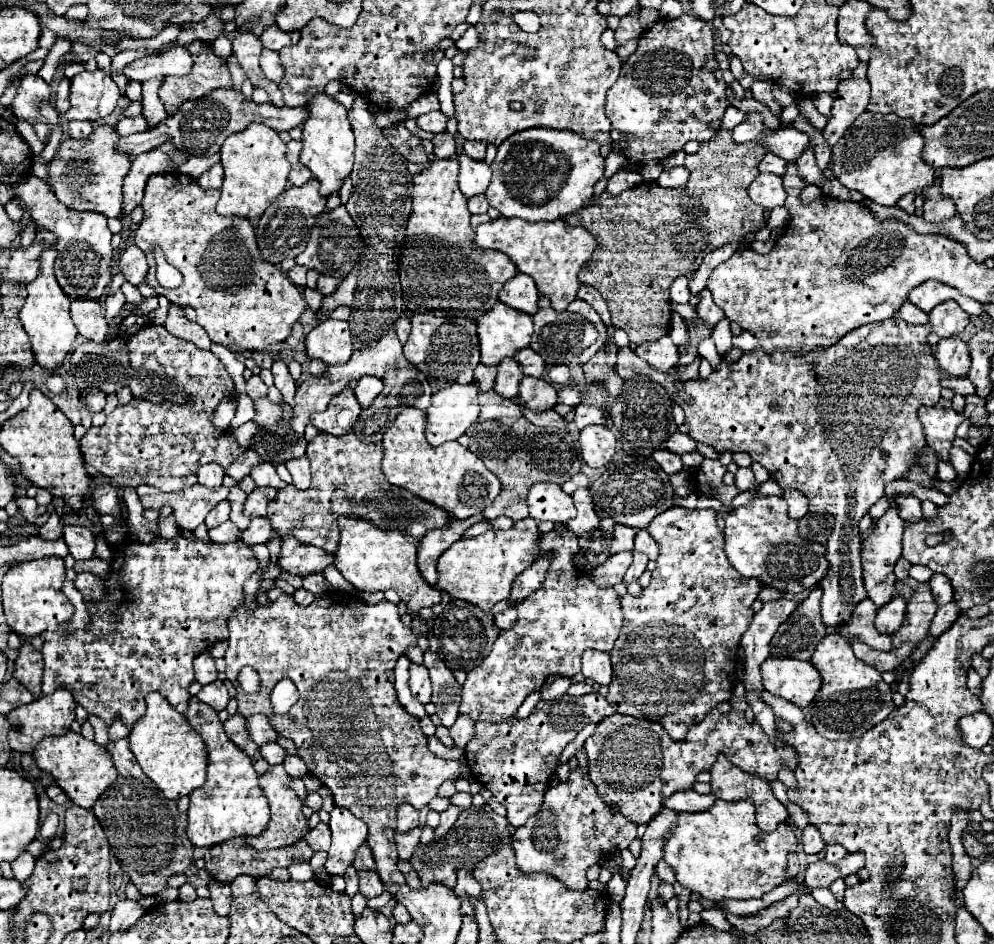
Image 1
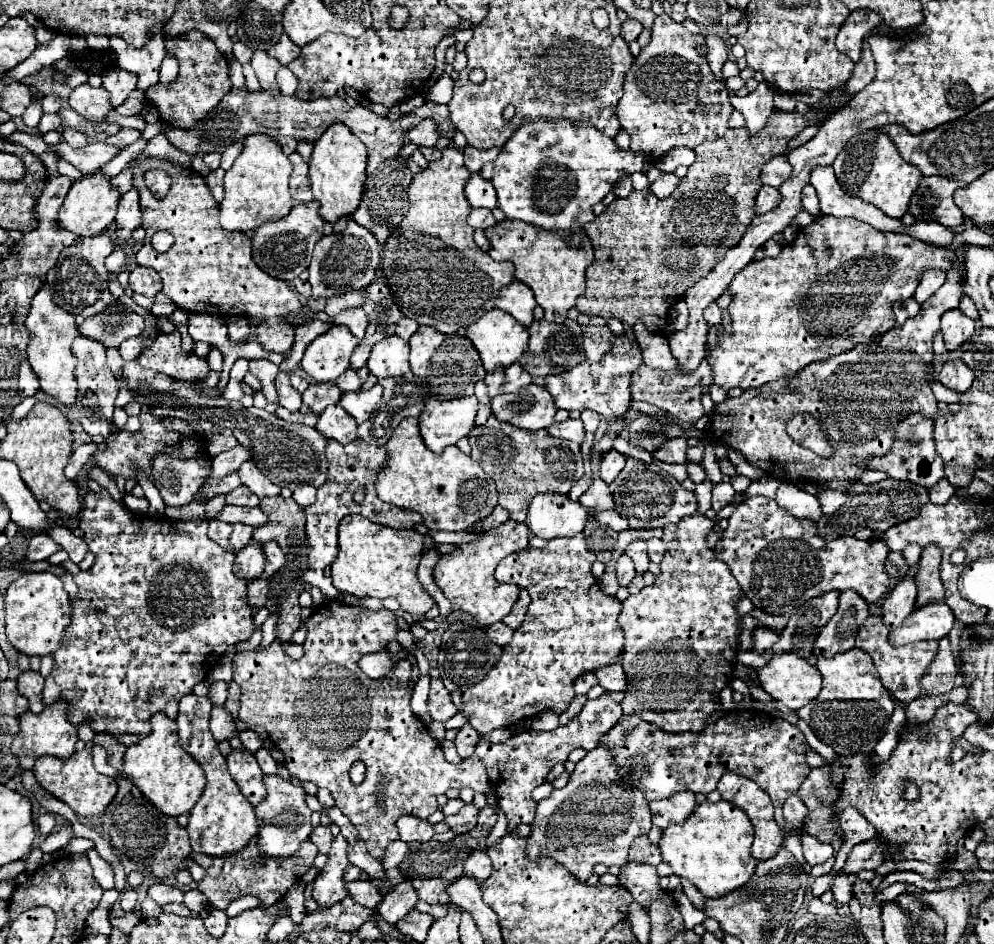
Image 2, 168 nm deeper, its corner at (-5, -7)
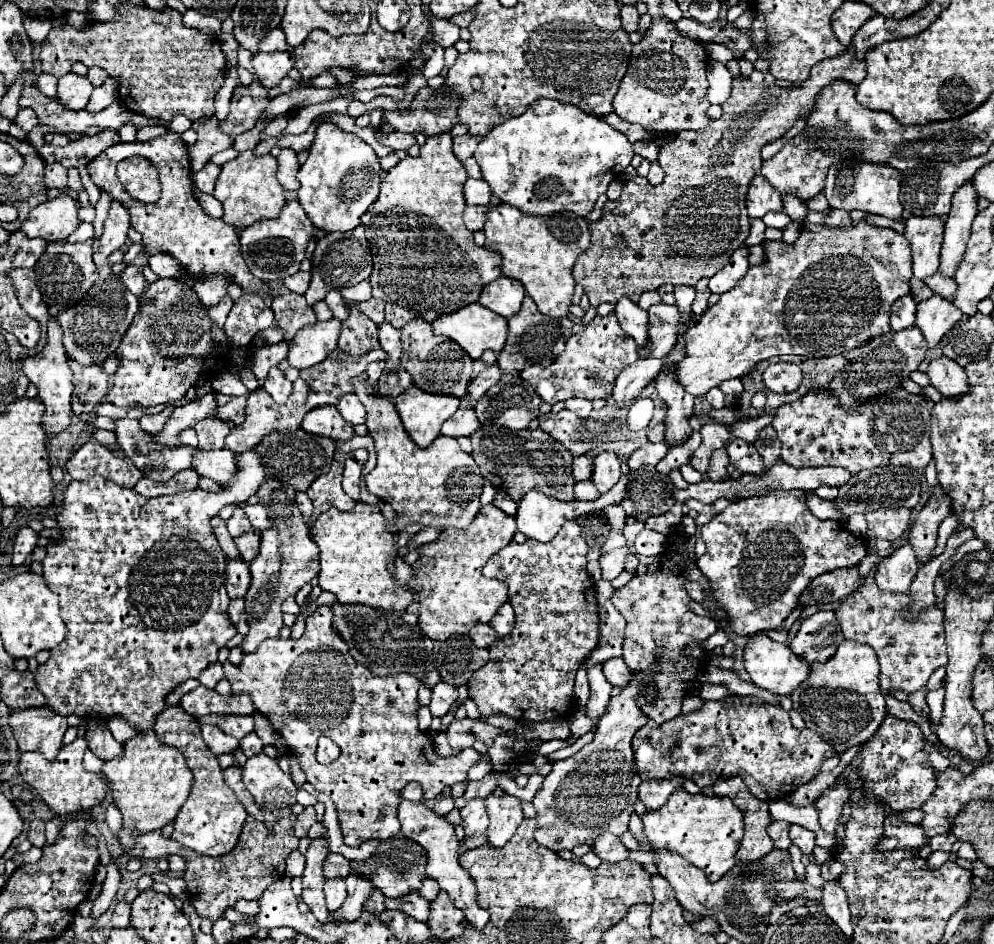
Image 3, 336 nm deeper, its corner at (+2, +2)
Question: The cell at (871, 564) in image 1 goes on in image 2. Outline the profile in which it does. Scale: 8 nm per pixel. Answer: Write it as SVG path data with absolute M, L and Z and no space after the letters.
M751 496L743 500L737 510L729 518L729 526L723 532L721 542L715 546L717 560L725 562L731 574L737 578L745 596L761 610L769 614L791 614L797 606L807 600L821 596L831 590L847 590L853 588L867 602L883 602L891 592L891 578L885 572L885 560L889 554L889 546L883 540L859 540L855 536L843 536L837 540L823 540L817 534L817 526L811 520L801 520L787 514L777 506L775 500L765 496Z

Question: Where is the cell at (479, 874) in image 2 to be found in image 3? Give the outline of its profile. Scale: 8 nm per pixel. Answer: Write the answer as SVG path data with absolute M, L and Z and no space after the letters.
M472 799L468 805L462 809L462 819L464 819L464 831L470 833L484 833L488 827L488 811L484 799Z

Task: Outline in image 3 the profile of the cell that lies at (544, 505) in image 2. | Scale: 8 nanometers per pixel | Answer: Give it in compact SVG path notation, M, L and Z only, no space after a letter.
M620 479L616 483L614 489L610 489L606 495L600 495L594 501L558 501L558 499L550 499L538 491L528 491L520 503L518 503L518 513L516 513L516 523L518 523L518 531L524 533L528 539L536 539L536 541L550 541L554 539L554 535L560 531L560 527L566 521L578 519L582 515L590 515L590 513L600 513L608 505L620 505L626 499L626 487L628 487L628 479Z

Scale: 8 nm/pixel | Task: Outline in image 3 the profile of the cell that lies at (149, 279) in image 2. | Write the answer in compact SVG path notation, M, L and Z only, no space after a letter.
M128 265L128 267L124 269L124 273L120 273L120 277L122 277L124 285L126 285L136 297L140 297L140 295L144 293L144 275L142 275L142 271L140 271L138 267Z

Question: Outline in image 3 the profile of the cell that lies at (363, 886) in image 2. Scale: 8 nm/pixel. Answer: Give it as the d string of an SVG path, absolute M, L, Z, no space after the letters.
M330 879L324 883L324 895L326 895L326 907L330 913L334 913L342 901L346 899L346 887L344 879Z

